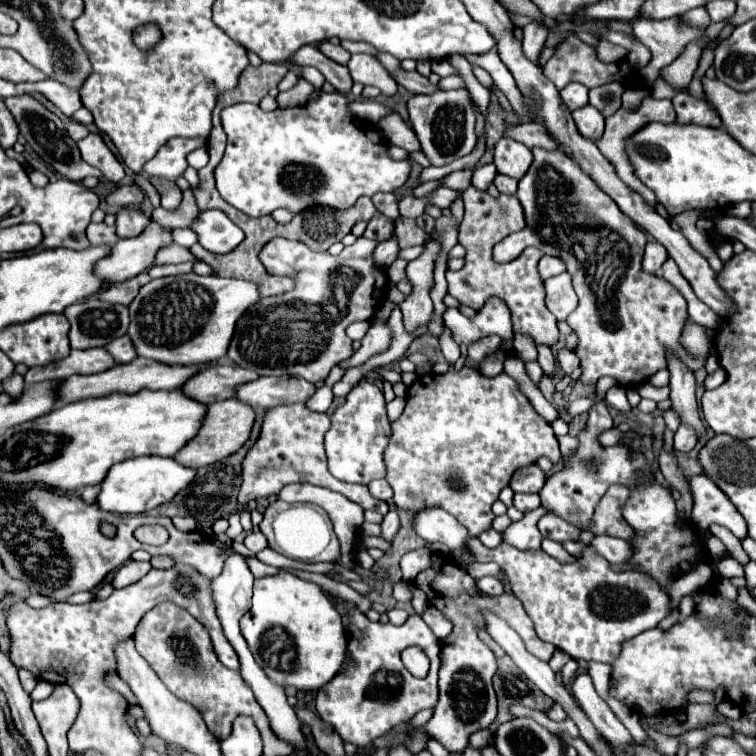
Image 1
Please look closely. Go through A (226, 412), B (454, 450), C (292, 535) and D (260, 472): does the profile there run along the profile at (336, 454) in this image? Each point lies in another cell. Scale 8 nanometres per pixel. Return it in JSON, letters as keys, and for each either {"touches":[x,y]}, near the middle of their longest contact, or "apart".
{"A":"apart","B":{"touches":[385,451]},"C":"apart","D":{"touches":[327,457]}}

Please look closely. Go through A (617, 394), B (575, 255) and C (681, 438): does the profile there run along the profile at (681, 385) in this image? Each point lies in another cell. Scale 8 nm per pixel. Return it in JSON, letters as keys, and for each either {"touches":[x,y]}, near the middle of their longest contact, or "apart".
{"A":"apart","B":{"touches":[679,358]},"C":{"touches":[691,426]}}

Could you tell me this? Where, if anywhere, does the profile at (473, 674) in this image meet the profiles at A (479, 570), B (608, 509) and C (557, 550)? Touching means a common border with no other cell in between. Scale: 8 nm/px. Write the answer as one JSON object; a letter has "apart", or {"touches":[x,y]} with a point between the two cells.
{"A":{"touches":[470,575]},"B":"apart","C":"apart"}

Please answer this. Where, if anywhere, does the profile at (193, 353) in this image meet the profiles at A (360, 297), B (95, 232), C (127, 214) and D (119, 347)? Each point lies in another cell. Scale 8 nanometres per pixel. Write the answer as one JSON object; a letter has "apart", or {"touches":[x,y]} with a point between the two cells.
{"A":{"touches":[236,324]},"B":"apart","C":"apart","D":{"touches":[133,344]}}

